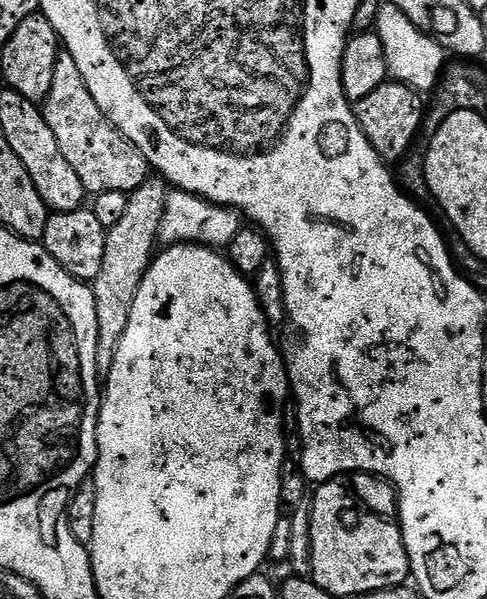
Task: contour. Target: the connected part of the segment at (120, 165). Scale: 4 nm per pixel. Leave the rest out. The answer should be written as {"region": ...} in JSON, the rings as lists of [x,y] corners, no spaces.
{"region":[[[64,51],[58,53],[55,59],[55,76],[51,79],[51,91],[43,103],[43,112],[47,127],[51,127],[55,140],[59,142],[59,151],[63,151],[75,175],[79,175],[86,194],[96,195],[103,191],[131,194],[149,180],[149,161],[139,151],[139,147],[132,145],[109,122],[107,115],[103,115],[91,91],[87,91],[87,83],[83,83],[83,75],[79,75],[75,59],[71,59],[71,55]]]}

